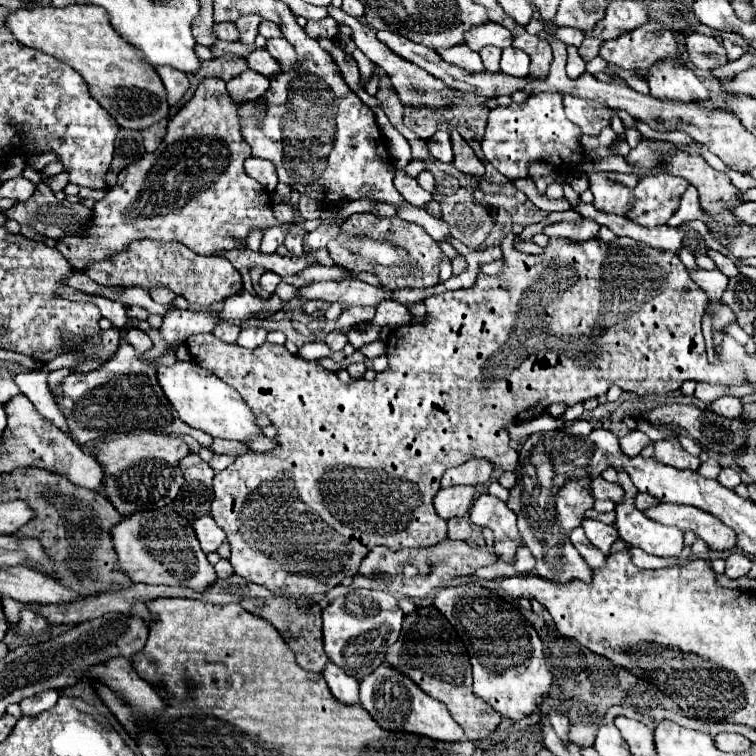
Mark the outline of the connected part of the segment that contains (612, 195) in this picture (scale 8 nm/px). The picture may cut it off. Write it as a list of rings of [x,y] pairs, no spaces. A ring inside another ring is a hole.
[[[587,172],[589,178],[589,190],[593,192],[595,200],[593,206],[599,212],[609,212],[609,214],[617,214],[617,216],[627,216],[629,210],[635,204],[635,196],[633,196],[633,188],[619,184],[615,180],[609,178],[611,172]]]

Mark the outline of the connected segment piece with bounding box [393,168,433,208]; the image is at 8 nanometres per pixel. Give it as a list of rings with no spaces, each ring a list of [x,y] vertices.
[[[395,170],[395,188],[399,190],[399,194],[407,200],[407,202],[411,202],[413,206],[419,206],[419,208],[423,208],[433,196],[429,194],[429,192],[425,192],[419,184],[417,184],[417,180],[415,178],[411,178],[405,170]]]

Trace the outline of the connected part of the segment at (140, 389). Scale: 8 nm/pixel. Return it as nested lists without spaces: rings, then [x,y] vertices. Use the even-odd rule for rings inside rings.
[[[121,342],[115,356],[99,370],[87,374],[69,374],[63,380],[63,398],[57,398],[57,402],[65,408],[65,418],[73,438],[79,442],[93,442],[131,430],[193,436],[195,430],[179,420],[175,408],[171,408],[157,382],[157,368],[173,366],[175,362],[177,358],[173,352],[145,362],[139,358],[135,346]]]

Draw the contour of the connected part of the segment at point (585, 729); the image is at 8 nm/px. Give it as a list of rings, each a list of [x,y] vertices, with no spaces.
[[[585,724],[571,726],[571,740],[579,746],[593,746],[595,734],[597,734],[597,726],[585,726]]]

